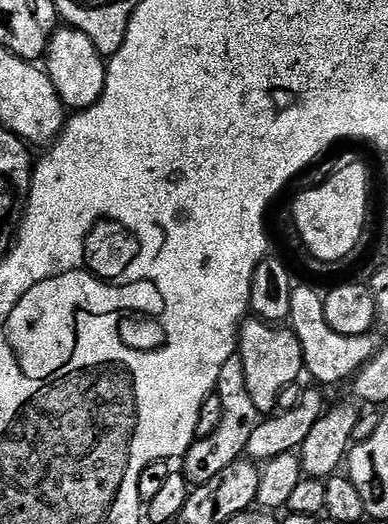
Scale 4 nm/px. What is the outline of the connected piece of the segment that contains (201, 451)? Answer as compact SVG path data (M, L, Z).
M234 354L231 358L227 358L227 362L223 362L215 394L223 402L223 414L219 426L215 426L211 434L194 440L183 457L185 463L183 475L193 486L211 482L215 474L220 474L222 470L227 470L227 466L242 459L246 455L247 442L250 441L251 434L259 423L257 407L255 402L251 402L251 394L247 391L247 374L243 374L243 362L240 356Z

